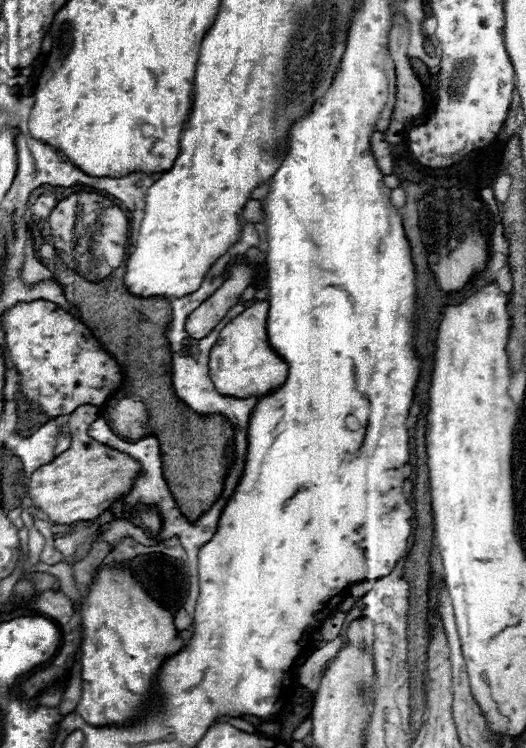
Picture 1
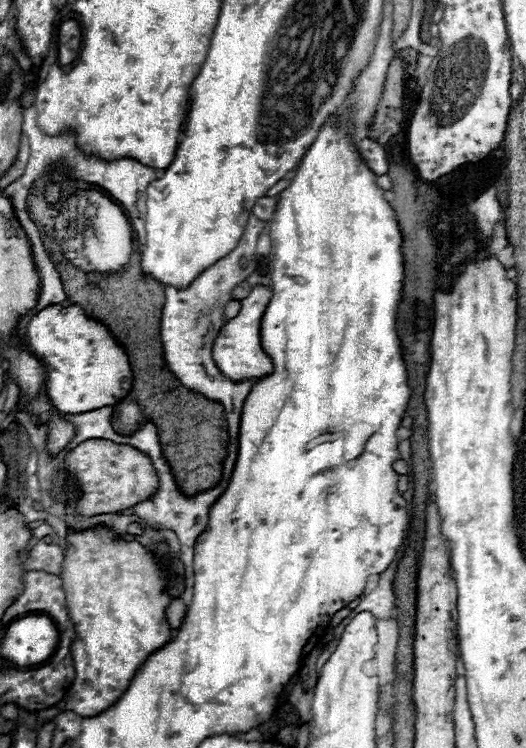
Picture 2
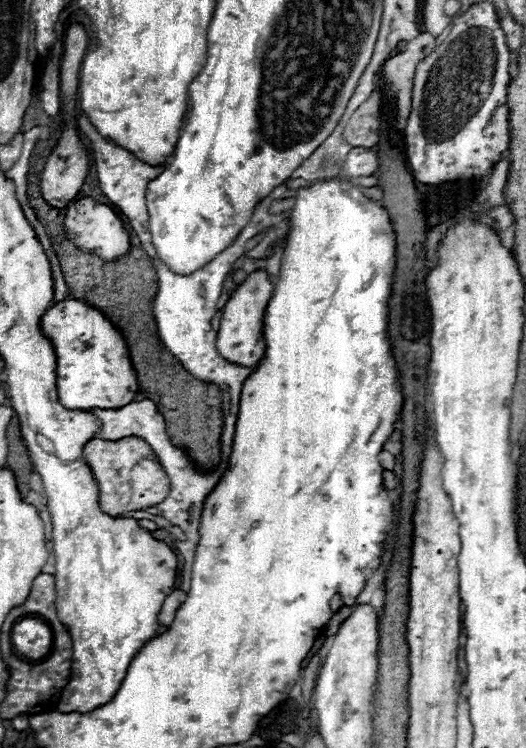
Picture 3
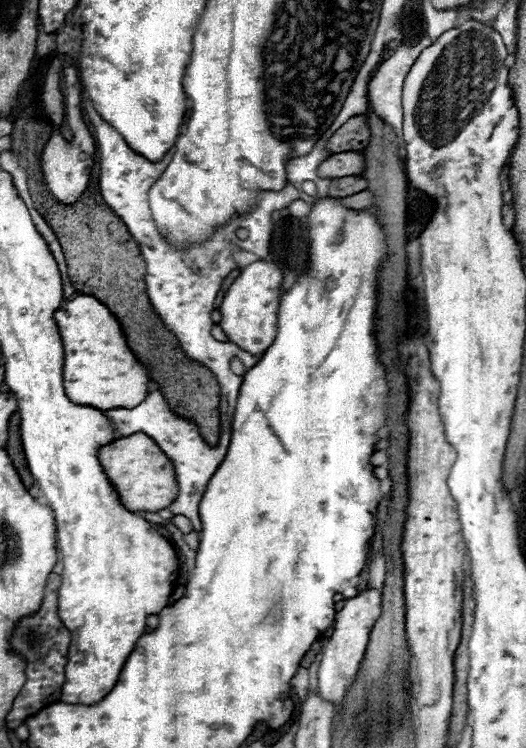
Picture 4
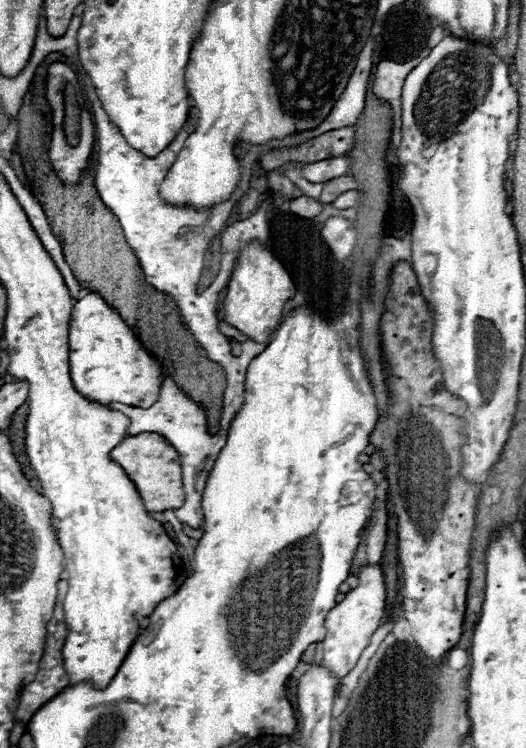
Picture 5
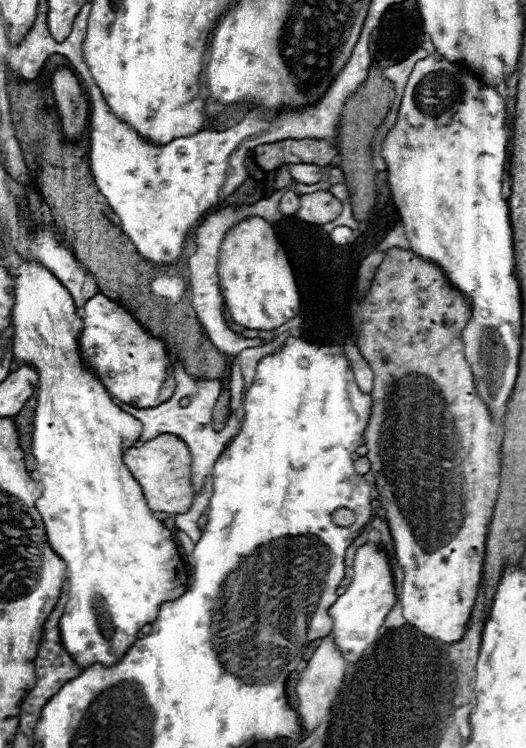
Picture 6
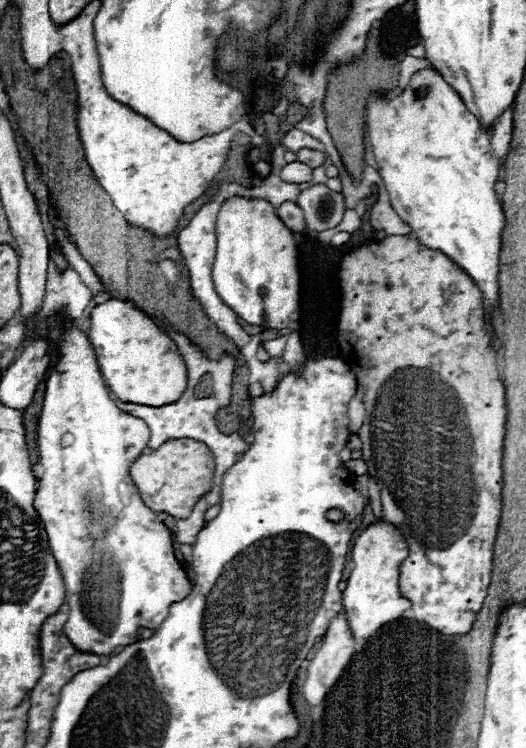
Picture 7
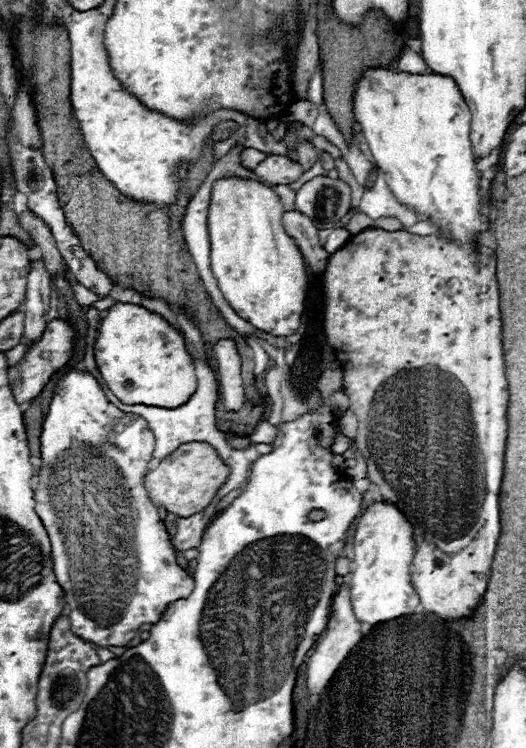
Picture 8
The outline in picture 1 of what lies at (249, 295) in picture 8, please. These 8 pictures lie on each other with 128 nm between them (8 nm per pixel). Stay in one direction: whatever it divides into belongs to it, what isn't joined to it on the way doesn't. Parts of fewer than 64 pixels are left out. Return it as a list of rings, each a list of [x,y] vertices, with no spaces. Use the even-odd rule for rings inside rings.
[[[254,302],[248,310],[224,326],[218,342],[210,352],[210,380],[220,394],[234,398],[264,398],[278,390],[288,378],[286,362],[272,350],[266,334],[268,302]]]

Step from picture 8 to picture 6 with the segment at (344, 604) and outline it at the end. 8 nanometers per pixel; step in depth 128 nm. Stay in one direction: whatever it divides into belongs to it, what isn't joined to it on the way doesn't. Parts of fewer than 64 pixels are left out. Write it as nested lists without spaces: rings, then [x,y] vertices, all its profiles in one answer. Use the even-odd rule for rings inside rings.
[[[332,636],[322,638],[322,644],[316,648],[312,658],[308,660],[308,666],[302,670],[298,686],[296,686],[298,714],[300,714],[300,718],[304,722],[304,728],[308,732],[314,732],[320,726],[320,720],[330,712],[330,708],[332,708],[332,704],[334,704],[334,700],[338,696],[338,690],[340,690],[346,666],[348,666],[348,662],[342,658],[342,654],[336,648]]]

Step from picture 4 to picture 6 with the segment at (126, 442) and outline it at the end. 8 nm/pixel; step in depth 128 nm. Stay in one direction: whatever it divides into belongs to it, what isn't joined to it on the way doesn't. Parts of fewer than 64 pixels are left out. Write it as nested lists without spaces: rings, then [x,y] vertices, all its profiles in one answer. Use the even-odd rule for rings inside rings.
[[[160,434],[148,442],[136,442],[122,454],[124,464],[132,472],[132,476],[142,486],[144,498],[152,512],[168,512],[168,514],[184,514],[192,504],[192,482],[190,482],[190,452],[186,444],[172,436]]]

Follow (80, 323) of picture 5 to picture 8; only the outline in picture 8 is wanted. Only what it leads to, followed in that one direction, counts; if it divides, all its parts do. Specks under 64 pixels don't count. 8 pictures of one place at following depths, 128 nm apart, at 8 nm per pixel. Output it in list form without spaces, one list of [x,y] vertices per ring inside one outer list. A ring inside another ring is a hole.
[[[118,302],[108,308],[106,316],[100,320],[94,356],[102,380],[124,404],[176,408],[196,390],[196,370],[182,334],[162,316],[142,306]]]

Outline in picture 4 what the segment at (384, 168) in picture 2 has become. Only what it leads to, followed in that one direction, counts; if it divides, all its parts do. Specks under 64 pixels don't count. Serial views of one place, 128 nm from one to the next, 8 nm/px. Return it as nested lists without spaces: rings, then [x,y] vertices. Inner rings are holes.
[[[340,152],[332,154],[320,166],[320,176],[324,178],[342,178],[342,176],[360,176],[366,170],[366,158],[362,152]]]

